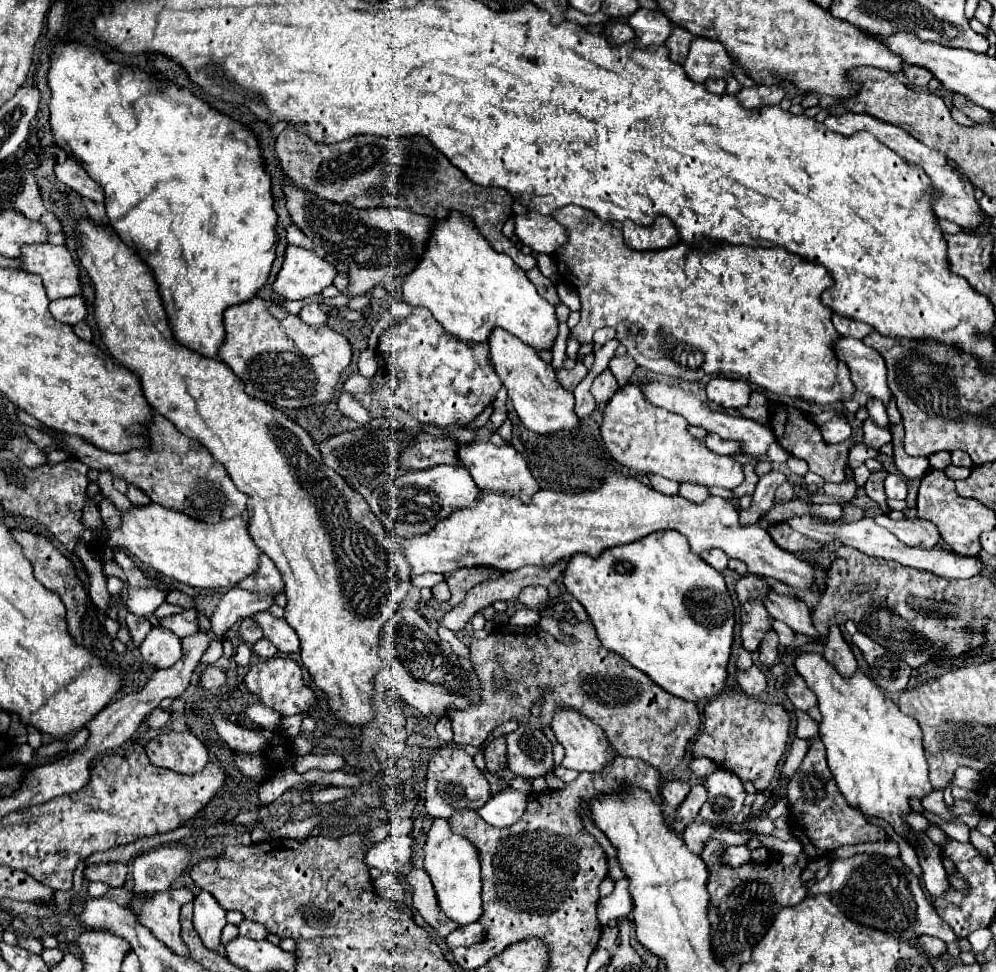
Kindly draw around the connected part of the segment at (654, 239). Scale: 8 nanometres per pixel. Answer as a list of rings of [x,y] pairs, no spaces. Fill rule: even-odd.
[[[659,215],[653,221],[653,225],[649,225],[649,227],[641,227],[631,221],[625,221],[623,237],[631,249],[639,249],[639,251],[665,249],[665,247],[679,243],[679,231],[677,231],[675,223],[663,215]]]

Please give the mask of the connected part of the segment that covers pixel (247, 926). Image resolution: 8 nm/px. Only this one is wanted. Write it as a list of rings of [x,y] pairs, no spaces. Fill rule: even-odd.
[[[243,921],[239,925],[239,935],[243,937],[249,937],[249,939],[255,939],[255,941],[261,941],[267,937],[267,929],[261,925],[261,923],[255,923],[255,921]]]

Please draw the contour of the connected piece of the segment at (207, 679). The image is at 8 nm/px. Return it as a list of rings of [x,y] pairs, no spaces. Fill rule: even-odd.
[[[209,665],[209,667],[203,671],[203,675],[201,675],[202,687],[211,691],[219,689],[221,685],[225,685],[225,681],[227,681],[227,673],[221,671],[221,669],[215,667],[215,665]]]

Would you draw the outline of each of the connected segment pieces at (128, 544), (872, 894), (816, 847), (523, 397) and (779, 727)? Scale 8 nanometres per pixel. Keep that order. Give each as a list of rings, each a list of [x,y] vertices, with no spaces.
[[[157,503],[133,507],[121,517],[123,529],[111,533],[107,545],[111,549],[125,549],[143,567],[155,569],[163,577],[177,579],[197,589],[229,589],[259,569],[261,551],[255,547],[243,517],[209,525]]]
[[[855,855],[849,859],[835,859],[829,863],[829,873],[825,879],[817,881],[809,887],[809,895],[831,895],[833,903],[841,907],[841,911],[861,925],[887,931],[899,939],[913,939],[919,935],[937,937],[941,941],[953,941],[963,951],[971,951],[972,946],[967,939],[955,939],[955,933],[931,907],[929,895],[923,891],[917,875],[899,859],[891,859],[885,855]]]
[[[813,737],[809,751],[799,767],[799,771],[789,781],[789,825],[793,837],[803,845],[803,853],[807,857],[821,855],[821,843],[837,843],[841,845],[857,845],[865,841],[885,841],[885,831],[877,825],[871,825],[861,811],[847,805],[841,791],[835,785],[835,779],[827,767],[825,747],[821,739]]]
[[[493,329],[487,339],[487,345],[489,345],[489,363],[493,365],[503,385],[507,387],[513,409],[527,429],[535,433],[555,433],[579,425],[579,419],[573,411],[575,401],[573,393],[565,391],[557,383],[555,369],[551,367],[551,363],[545,363],[531,345],[523,343],[521,339],[513,337],[503,329]]]
[[[723,691],[705,705],[705,727],[695,739],[691,757],[707,757],[717,767],[733,771],[743,783],[751,781],[757,791],[769,789],[777,763],[787,747],[789,715],[781,705],[759,701],[737,691]]]

